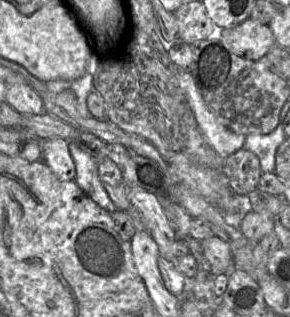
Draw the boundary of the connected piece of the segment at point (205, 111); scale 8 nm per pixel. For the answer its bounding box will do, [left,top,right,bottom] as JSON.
[179,72,245,160]

